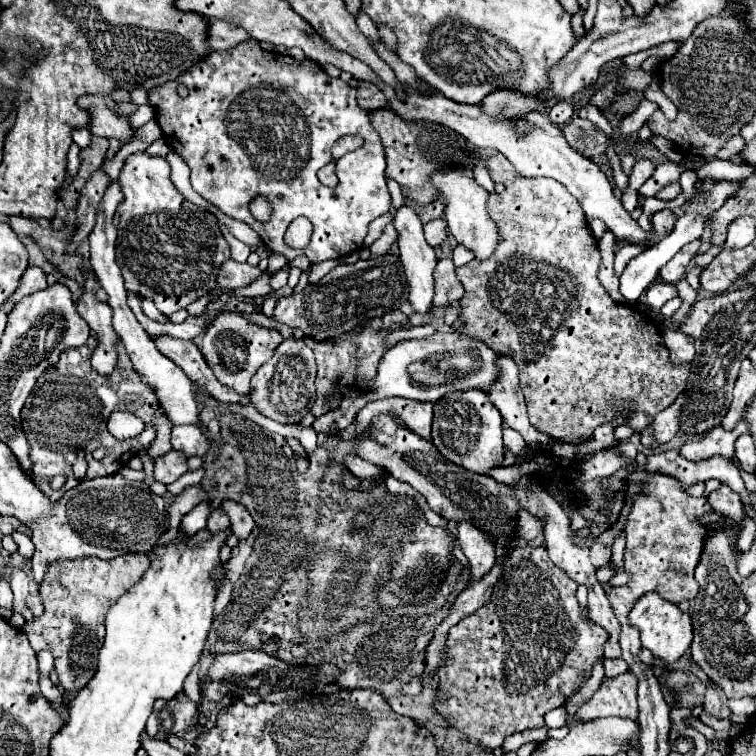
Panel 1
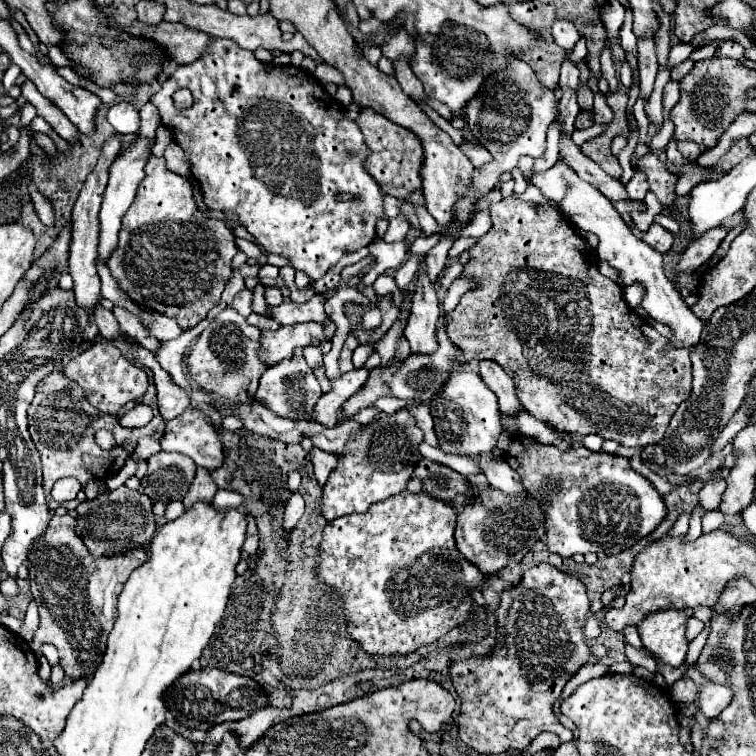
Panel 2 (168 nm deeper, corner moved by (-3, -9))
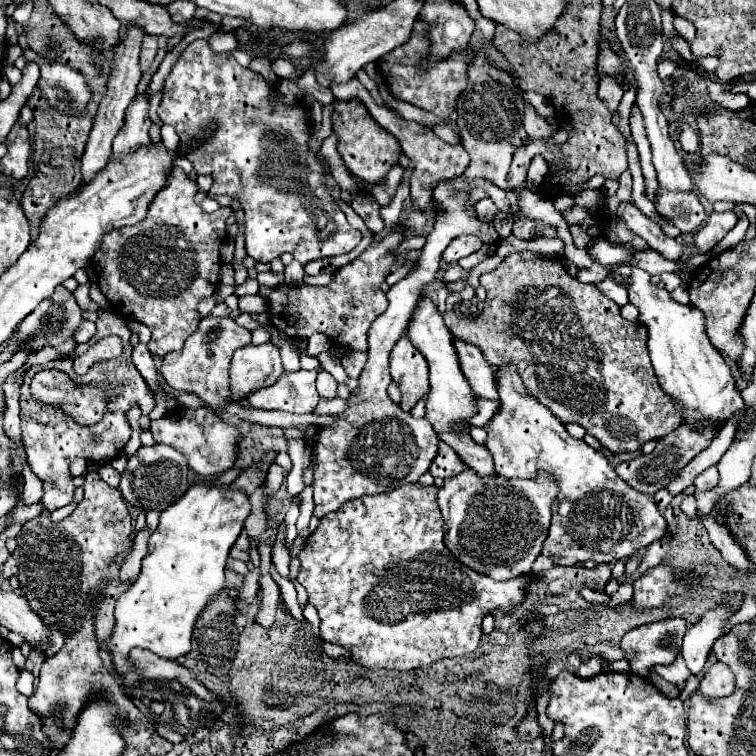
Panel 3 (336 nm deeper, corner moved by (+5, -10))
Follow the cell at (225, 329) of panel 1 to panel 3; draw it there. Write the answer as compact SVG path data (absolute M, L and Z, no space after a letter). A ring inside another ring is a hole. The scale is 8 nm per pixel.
M207 316L199 322L197 332L189 336L189 340L179 352L169 352L163 356L163 364L161 364L163 380L171 390L195 392L213 410L221 410L231 402L229 384L227 384L231 356L237 348L243 348L247 344L251 344L251 332L247 328L237 326L235 320L231 318Z

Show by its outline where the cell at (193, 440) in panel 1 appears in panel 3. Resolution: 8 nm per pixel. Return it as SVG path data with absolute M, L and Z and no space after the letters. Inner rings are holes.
M177 408L169 412L165 418L151 422L151 434L155 442L167 444L181 452L189 464L199 476L211 478L217 476L229 468L233 468L237 458L237 442L239 442L239 430L223 422L221 416L211 408Z

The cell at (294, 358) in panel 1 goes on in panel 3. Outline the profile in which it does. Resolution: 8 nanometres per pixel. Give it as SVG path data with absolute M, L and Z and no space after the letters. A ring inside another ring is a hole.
M309 370L283 372L273 386L253 392L249 396L249 402L261 410L309 414L315 410L319 402L315 378L317 378L317 372L309 372Z

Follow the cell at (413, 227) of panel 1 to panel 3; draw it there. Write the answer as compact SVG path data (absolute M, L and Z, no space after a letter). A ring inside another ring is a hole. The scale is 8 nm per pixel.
M403 336L393 348L389 372L401 390L399 406L405 412L429 394L429 370L425 358L413 348L413 344L409 344L409 336Z

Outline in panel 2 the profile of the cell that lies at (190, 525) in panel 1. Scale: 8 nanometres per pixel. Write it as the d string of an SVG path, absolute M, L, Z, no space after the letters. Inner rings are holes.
M219 489L215 499L213 499L213 507L217 511L227 511L231 507L239 507L241 505L241 495L235 493L235 491L225 491L225 489Z

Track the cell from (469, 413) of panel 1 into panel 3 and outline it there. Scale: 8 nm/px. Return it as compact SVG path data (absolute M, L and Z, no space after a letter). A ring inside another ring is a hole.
M421 296L417 302L417 308L411 314L411 322L407 328L407 336L411 344L425 356L429 364L429 380L431 380L431 390L427 396L427 414L425 418L431 422L433 430L437 434L447 432L451 424L461 424L469 426L465 420L477 412L475 408L475 396L473 390L469 388L465 376L461 376L461 368L457 364L457 352L453 352L453 336L447 330L443 316L439 314L437 306L431 302L431 298Z

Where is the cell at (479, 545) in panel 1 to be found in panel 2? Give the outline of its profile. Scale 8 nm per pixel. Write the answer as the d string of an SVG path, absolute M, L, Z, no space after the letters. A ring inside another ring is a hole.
M497 489L477 491L477 503L465 505L457 517L455 543L459 553L479 567L483 575L495 575L499 569L521 563L531 551L533 543L545 537L545 513L537 497L511 497L501 495Z

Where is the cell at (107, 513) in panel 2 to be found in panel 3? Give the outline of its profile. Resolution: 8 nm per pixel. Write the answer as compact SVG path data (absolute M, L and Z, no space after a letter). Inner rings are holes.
M107 464L107 466L103 466L101 470L99 470L99 474L103 476L103 480L109 484L109 486L117 486L119 484L119 472L111 466L111 464Z

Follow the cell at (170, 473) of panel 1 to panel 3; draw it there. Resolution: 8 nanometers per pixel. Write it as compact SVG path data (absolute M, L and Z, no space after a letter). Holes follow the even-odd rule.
M155 444L151 448L141 446L133 456L129 456L127 468L121 474L121 484L119 484L121 496L127 504L135 508L145 508L145 510L157 510L157 512L177 502L187 488L189 488L187 460L167 444Z

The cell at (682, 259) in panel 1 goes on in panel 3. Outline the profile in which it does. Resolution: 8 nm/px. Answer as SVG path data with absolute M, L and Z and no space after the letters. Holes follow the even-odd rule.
M733 210L713 212L707 218L705 226L695 234L695 246L701 252L711 252L735 224L737 224L737 216Z

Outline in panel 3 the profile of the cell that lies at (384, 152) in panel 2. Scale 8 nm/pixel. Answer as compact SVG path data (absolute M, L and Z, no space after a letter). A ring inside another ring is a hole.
M357 98L335 100L331 122L333 122L333 132L337 136L337 150L341 154L343 164L347 166L347 170L355 178L359 178L367 184L381 182L383 176L387 176L389 168L399 158L401 146L399 146L397 138L393 134L389 134L385 128L381 128Z

